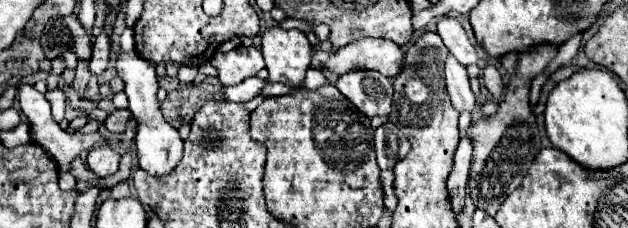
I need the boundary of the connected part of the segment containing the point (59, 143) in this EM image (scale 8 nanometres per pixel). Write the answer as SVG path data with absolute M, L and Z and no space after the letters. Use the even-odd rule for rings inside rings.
M28 84L20 86L20 88L18 88L18 100L20 100L20 108L22 108L24 116L28 118L30 126L32 126L34 140L36 140L36 142L38 142L38 144L40 144L40 146L42 146L42 148L56 160L60 172L68 172L70 160L76 158L82 150L90 150L90 148L94 148L96 144L108 142L108 138L106 138L102 132L92 132L92 134L80 134L80 132L68 134L68 132L64 132L64 130L58 126L58 122L54 122L48 100L46 100L44 94L40 94L34 86L28 86Z

